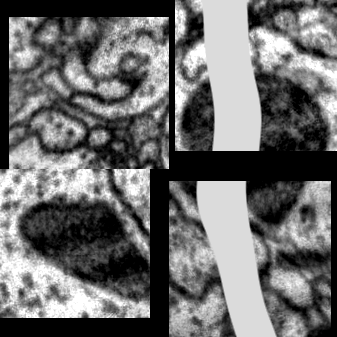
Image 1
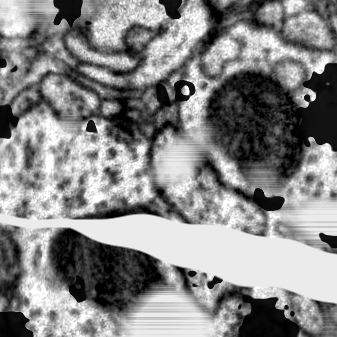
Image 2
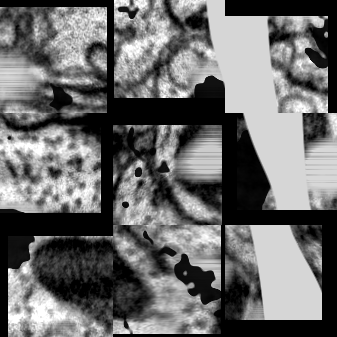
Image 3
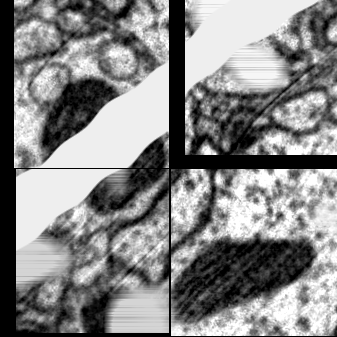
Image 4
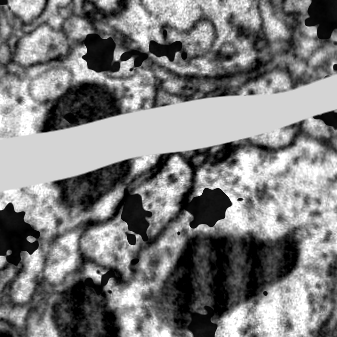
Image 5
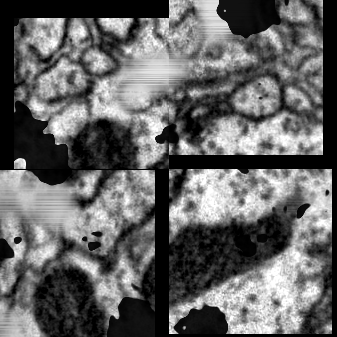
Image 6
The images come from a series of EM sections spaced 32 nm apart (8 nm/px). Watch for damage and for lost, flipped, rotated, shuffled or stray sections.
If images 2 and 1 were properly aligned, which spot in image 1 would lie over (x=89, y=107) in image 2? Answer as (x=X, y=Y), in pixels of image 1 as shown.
(x=76, y=138)

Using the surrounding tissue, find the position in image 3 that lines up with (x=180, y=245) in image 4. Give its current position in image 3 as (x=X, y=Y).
(x=131, y=233)

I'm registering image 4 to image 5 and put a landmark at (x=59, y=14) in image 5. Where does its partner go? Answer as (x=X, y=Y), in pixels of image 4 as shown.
(x=54, y=6)

